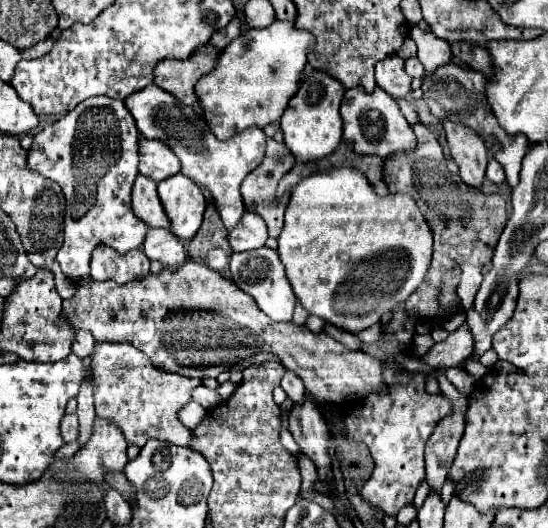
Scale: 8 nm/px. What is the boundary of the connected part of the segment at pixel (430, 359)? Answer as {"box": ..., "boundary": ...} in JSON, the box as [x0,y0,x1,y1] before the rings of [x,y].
{"box":[421,324,473,368],"boundary":[[[461,324],[453,334],[447,336],[447,340],[435,344],[421,360],[433,368],[437,368],[439,364],[451,368],[459,366],[463,360],[471,356],[473,356],[473,336],[469,334],[469,326]]]}

